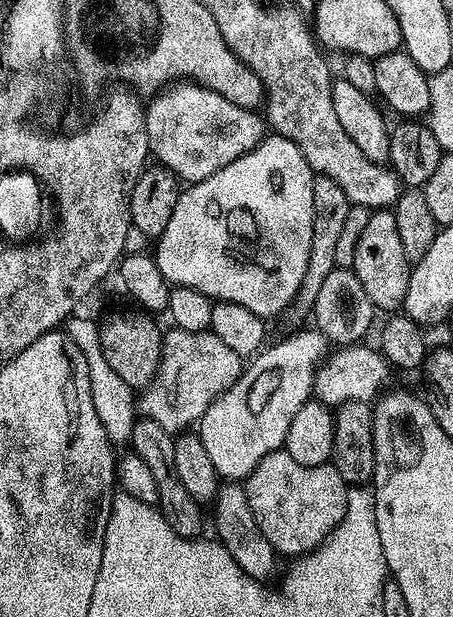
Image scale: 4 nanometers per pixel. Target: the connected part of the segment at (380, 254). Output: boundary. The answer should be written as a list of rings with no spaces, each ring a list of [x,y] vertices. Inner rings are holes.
[[[375,209],[370,219],[358,231],[358,237],[354,240],[352,269],[364,287],[364,292],[368,292],[368,300],[375,308],[382,309],[383,306],[386,312],[390,312],[405,303],[412,262],[406,256],[404,244],[400,244],[400,231],[396,229],[393,209]]]

